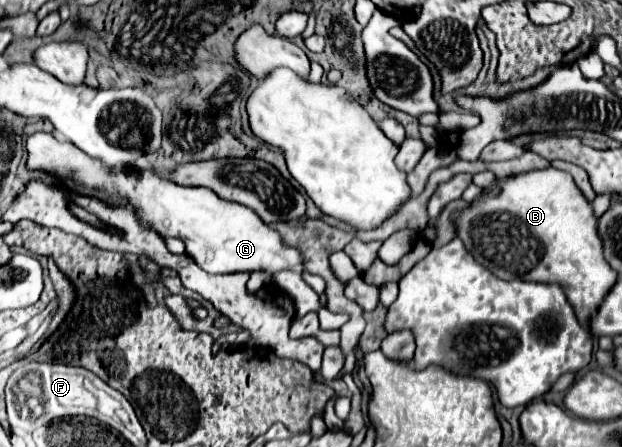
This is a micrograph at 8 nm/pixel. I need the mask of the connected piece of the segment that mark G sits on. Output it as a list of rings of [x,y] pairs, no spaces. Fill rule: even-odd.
[[[34,133],[26,141],[28,169],[44,169],[58,177],[58,181],[72,185],[80,193],[92,193],[94,189],[106,189],[118,193],[136,207],[142,223],[160,231],[166,237],[178,237],[186,243],[186,253],[196,265],[208,273],[238,273],[238,271],[266,271],[276,275],[280,271],[296,271],[304,265],[304,257],[296,247],[282,241],[276,229],[270,229],[252,209],[220,199],[214,191],[204,187],[180,187],[172,185],[166,177],[150,171],[116,171],[104,169],[98,159],[80,153],[70,143],[60,143],[54,135]]]

